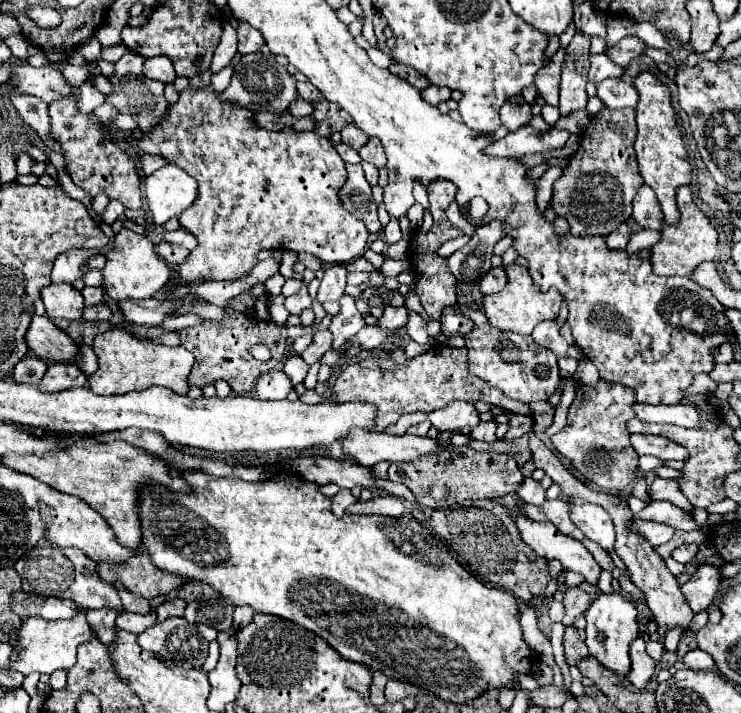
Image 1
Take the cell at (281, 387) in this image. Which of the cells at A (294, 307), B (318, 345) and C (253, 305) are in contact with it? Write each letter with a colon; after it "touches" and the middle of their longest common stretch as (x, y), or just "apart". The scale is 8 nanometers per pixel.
A: apart
B: apart
C: touches (259, 377)

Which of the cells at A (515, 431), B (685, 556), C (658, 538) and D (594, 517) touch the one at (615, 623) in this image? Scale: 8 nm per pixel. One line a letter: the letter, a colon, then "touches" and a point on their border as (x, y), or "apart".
A: apart
B: apart
C: apart
D: apart

